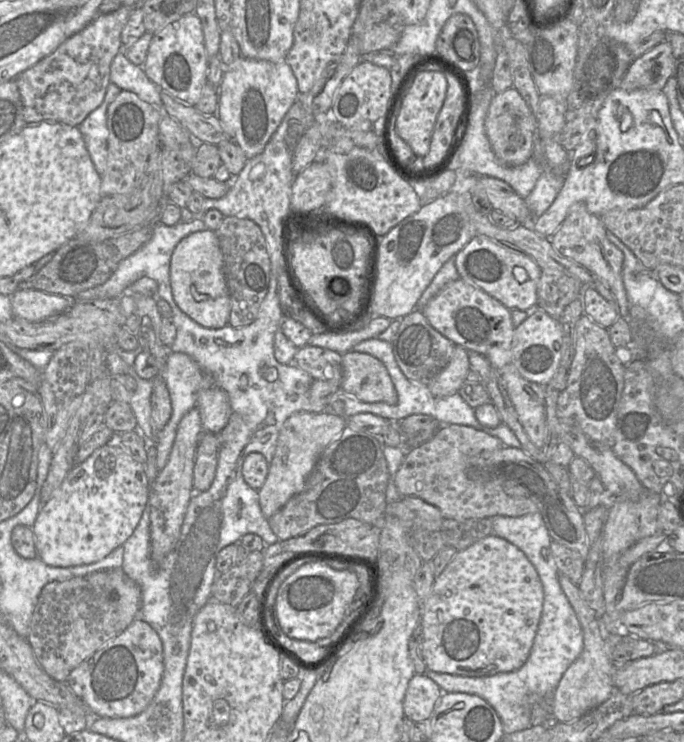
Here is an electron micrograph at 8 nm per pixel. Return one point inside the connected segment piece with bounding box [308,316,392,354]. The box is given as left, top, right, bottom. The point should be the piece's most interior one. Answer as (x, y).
(341, 339)

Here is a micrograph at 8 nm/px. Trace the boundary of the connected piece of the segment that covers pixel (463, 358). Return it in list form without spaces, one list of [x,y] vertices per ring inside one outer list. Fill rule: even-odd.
[[[455,344],[449,363],[427,386],[436,397],[452,395],[458,392],[466,381],[469,371],[468,351],[460,345]]]

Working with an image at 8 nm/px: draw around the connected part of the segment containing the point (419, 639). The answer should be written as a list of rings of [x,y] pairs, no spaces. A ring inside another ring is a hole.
[[[487,536],[458,551],[435,579],[431,593],[421,601],[421,616],[413,638],[420,646],[430,671],[469,677],[491,676],[521,668],[527,661],[544,603],[544,590],[534,565],[525,553],[508,540]]]

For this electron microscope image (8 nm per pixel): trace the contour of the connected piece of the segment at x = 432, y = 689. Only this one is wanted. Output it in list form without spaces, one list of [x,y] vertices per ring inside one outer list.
[[[416,673],[409,681],[403,699],[404,715],[415,723],[428,720],[443,691],[424,673]]]

